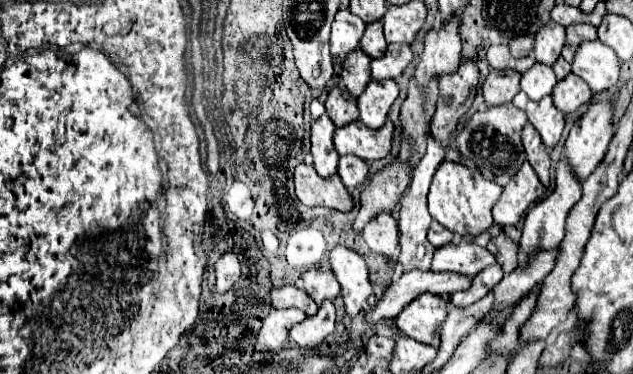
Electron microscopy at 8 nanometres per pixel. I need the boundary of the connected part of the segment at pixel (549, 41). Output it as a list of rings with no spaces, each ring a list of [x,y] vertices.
[[[549,21],[549,25],[541,27],[541,33],[537,33],[533,53],[539,63],[553,67],[563,47],[565,47],[565,27]]]

